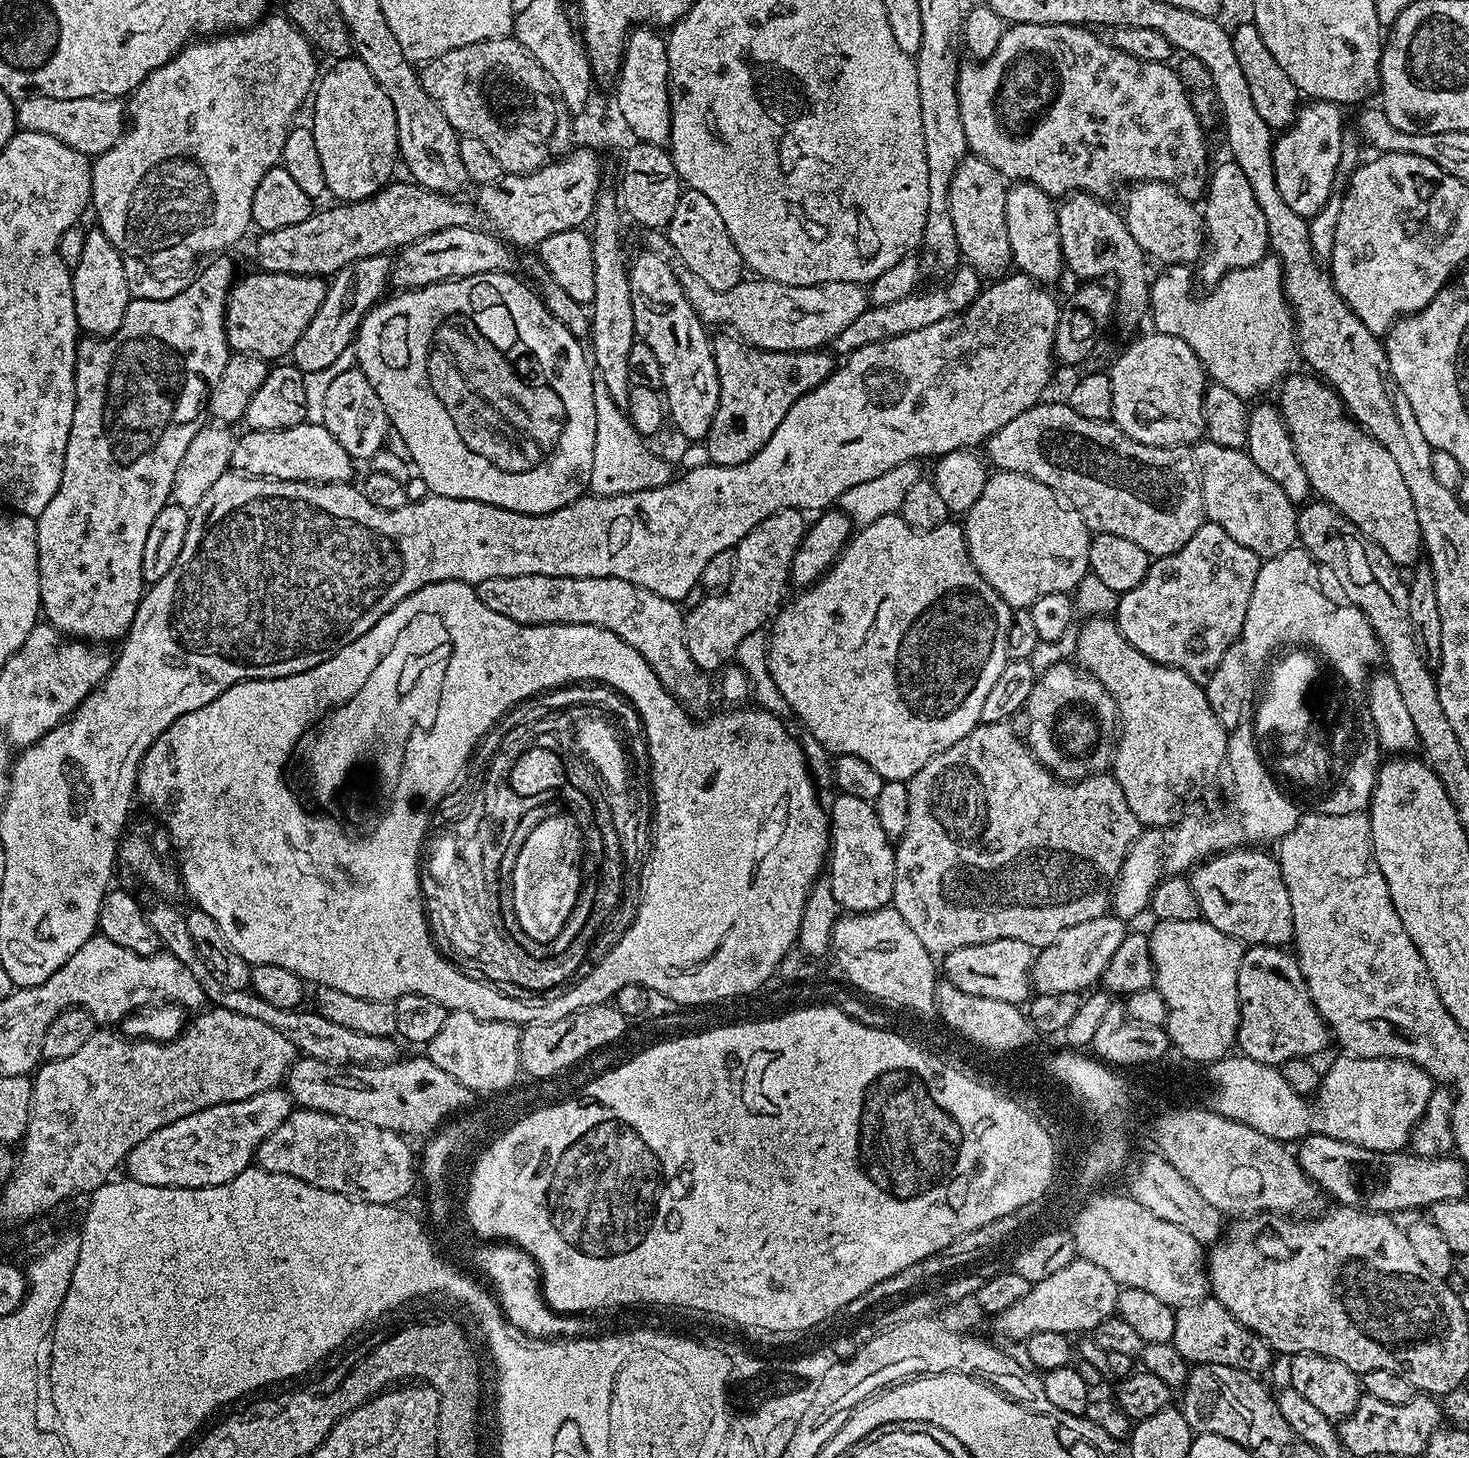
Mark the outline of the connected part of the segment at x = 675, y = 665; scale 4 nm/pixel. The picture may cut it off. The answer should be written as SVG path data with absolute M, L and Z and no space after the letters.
M526 574L525 576L495 576L486 578L475 585L476 597L490 610L498 614L506 614L519 624L593 624L599 628L618 634L630 646L634 646L639 655L655 666L660 679L681 701L695 700L700 704L704 698L700 692L708 684L701 676L694 661L690 658L690 650L684 645L685 613L675 600L667 600L642 586L634 586L622 578L590 578L589 576L543 576L542 574Z

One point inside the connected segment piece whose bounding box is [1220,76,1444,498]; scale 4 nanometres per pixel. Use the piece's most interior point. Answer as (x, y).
(1339, 347)

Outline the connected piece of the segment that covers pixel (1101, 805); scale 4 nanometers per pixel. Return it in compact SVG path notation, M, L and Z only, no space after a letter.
M1007 722L1000 724L979 723L966 738L954 742L946 750L934 754L922 770L918 770L907 781L910 790L910 814L906 822L906 830L895 841L896 850L896 881L894 882L894 894L891 907L896 908L902 918L906 920L911 930L918 934L919 941L931 954L947 954L953 948L963 944L981 944L987 940L998 938L1014 938L1018 942L1026 942L1033 950L1039 950L1062 930L1070 930L1070 926L1078 926L1078 922L1090 922L1090 918L1098 918L1105 915L1110 908L1109 888L1127 854L1129 846L1133 844L1138 835L1138 823L1127 804L1126 795L1122 792L1122 786L1112 774L1105 774L1101 779L1088 780L1088 783L1080 784L1076 788L1065 788L1053 783L1048 776L1030 776L1030 774L1045 774L1041 768L1036 767L1032 757L1024 751L1021 744L1016 741L1009 742L1015 728L1011 728Z

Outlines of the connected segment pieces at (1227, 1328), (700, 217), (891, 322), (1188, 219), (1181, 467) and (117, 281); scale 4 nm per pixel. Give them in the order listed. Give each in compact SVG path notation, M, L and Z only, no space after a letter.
M1201 1298L1199 1300L1190 1300L1179 1305L1175 1309L1174 1316L1174 1334L1171 1344L1177 1348L1182 1358L1188 1361L1189 1365L1197 1364L1221 1364L1222 1366L1234 1366L1244 1372L1253 1374L1259 1373L1259 1368L1264 1368L1274 1357L1273 1349L1268 1347L1257 1332L1251 1332L1226 1306L1219 1304L1215 1298Z
M687 189L683 191L675 207L674 216L666 229L666 235L680 254L685 264L711 289L728 290L740 284L746 274L746 265L738 250L733 236L718 208L706 194L701 191Z
M960 266L955 269L956 280L949 282L948 296L944 292L936 292L933 296L927 296L926 293L918 290L909 296L899 298L896 302L890 302L889 305L868 307L858 319L850 322L850 326L846 326L846 330L842 330L836 339L831 341L831 351L836 354L847 354L870 342L885 340L890 336L897 336L914 330L922 330L922 326L930 326L934 318L949 315L948 300L952 304L957 304L955 306L957 309L967 308L969 304L975 302L982 291L982 283L980 284L982 276L975 267L966 267L968 268Z
M1146 180L1129 188L1126 223L1140 248L1149 257L1157 256L1168 264L1188 266L1191 260L1198 259L1204 248L1204 220L1197 205L1159 180Z
M1037 402L1032 407L1026 409L1022 414L1018 414L1018 418L1014 418L1010 422L1006 422L1004 426L999 428L986 441L986 449L988 448L987 459L996 463L995 467L1000 470L1010 472L1027 472L1028 475L1036 477L1037 480L1044 484L1053 484L1067 499L1072 507L1077 508L1082 514L1082 518L1086 522L1086 526L1093 533L1103 533L1121 535L1122 538L1128 538L1131 542L1136 542L1152 558L1168 556L1171 552L1176 552L1190 540L1194 538L1194 534L1206 522L1206 513L1204 510L1204 483L1200 480L1200 465L1197 464L1195 455L1187 447L1184 446L1165 446L1162 444L1143 444L1134 438L1127 436L1121 428L1117 428L1115 423L1105 422L1103 420L1087 420L1082 418L1075 410L1066 402L1060 404L1044 404L1045 402Z
M101 230L88 232L86 250L82 250L82 262L74 266L72 289L76 303L76 322L95 338L107 338L122 326L122 318L128 309L130 293L126 282L126 270L118 250Z

